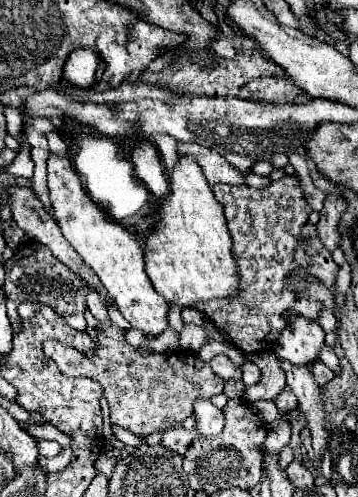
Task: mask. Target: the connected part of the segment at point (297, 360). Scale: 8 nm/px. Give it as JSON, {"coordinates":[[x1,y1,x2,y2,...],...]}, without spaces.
{"coordinates":[[295,317,291,331,289,327,279,335,275,353,293,365,313,365,319,359,319,351,325,343,325,331,317,321]]}

